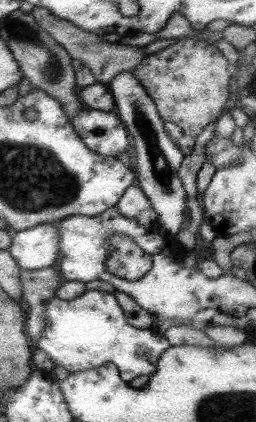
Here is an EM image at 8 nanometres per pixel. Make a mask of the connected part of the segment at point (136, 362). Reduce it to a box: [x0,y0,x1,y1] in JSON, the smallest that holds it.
[37,290,173,382]

